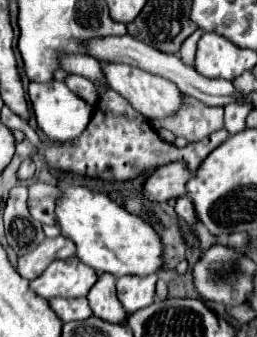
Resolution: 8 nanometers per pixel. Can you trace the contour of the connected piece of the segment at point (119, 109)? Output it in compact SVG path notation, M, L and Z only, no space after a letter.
M98 88L98 102L94 106L94 114L90 124L86 126L84 134L80 134L78 140L66 142L64 146L48 148L44 152L44 160L50 168L58 172L68 172L68 174L82 174L86 178L94 180L104 180L104 182L128 182L138 178L142 172L156 170L158 166L172 162L172 160L186 160L188 166L200 166L202 160L222 144L222 140L228 138L228 132L218 130L204 138L202 142L192 142L186 144L184 148L176 148L174 144L164 142L158 132L152 128L152 124L136 112L120 94Z

